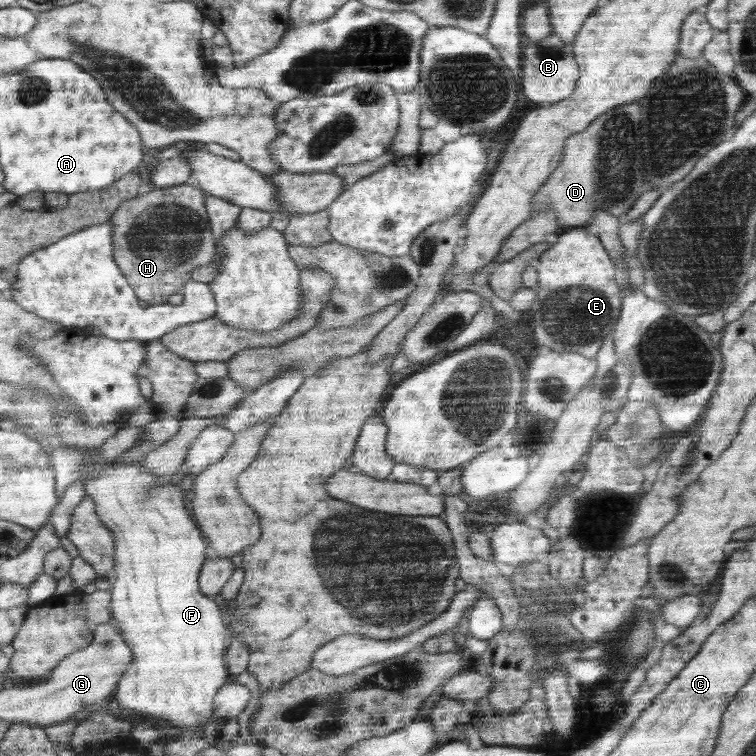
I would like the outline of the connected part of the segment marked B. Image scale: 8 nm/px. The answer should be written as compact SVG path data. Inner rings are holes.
M550 33L544 38L527 41L521 50L521 55L520 78L522 94L528 98L528 100L532 100L532 102L548 102L548 105L552 105L556 102L564 101L565 98L574 94L581 72L572 44L562 41L562 39L560 39L558 35L554 35L554 33Z

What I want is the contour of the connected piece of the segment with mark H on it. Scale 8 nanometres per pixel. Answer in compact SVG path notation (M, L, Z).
M188 182L126 200L109 220L114 223L113 257L137 297L150 306L181 292L194 270L210 264L217 252L204 192Z

